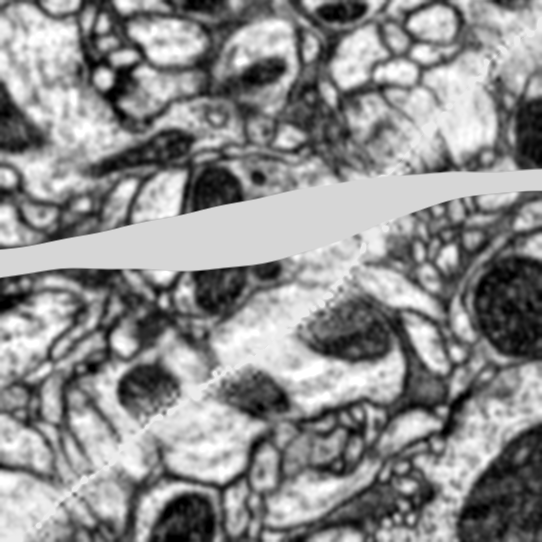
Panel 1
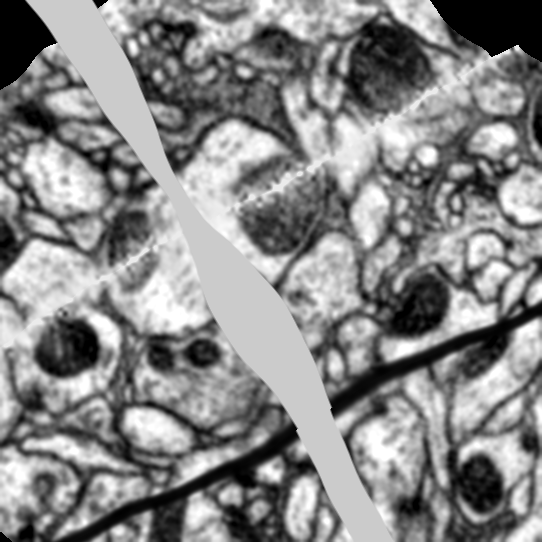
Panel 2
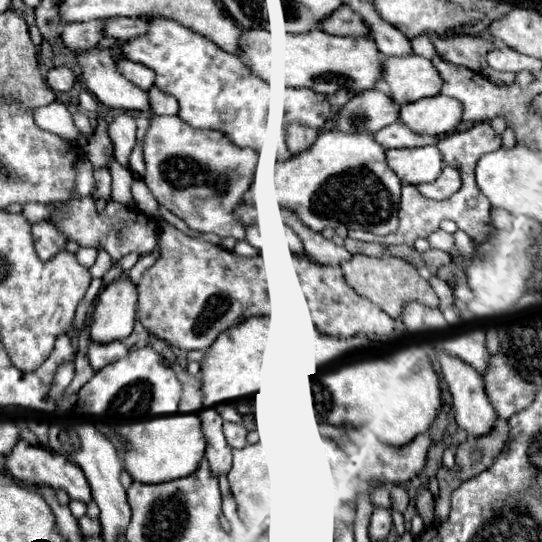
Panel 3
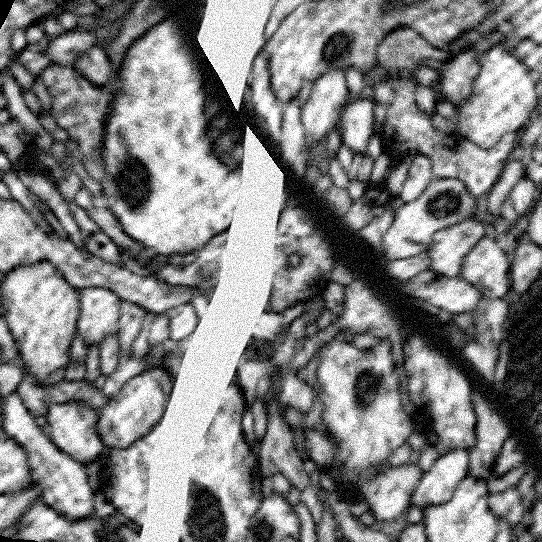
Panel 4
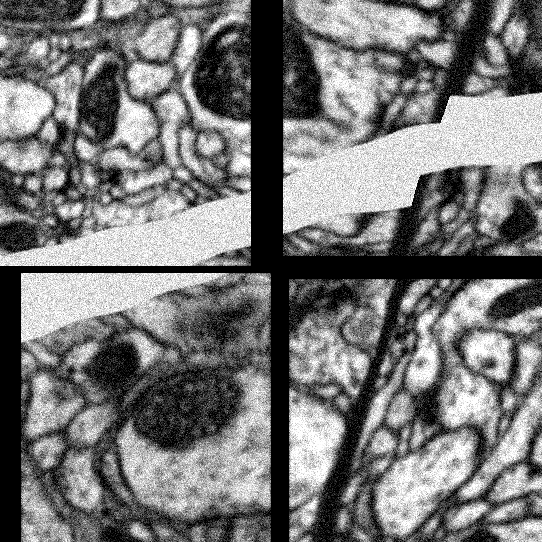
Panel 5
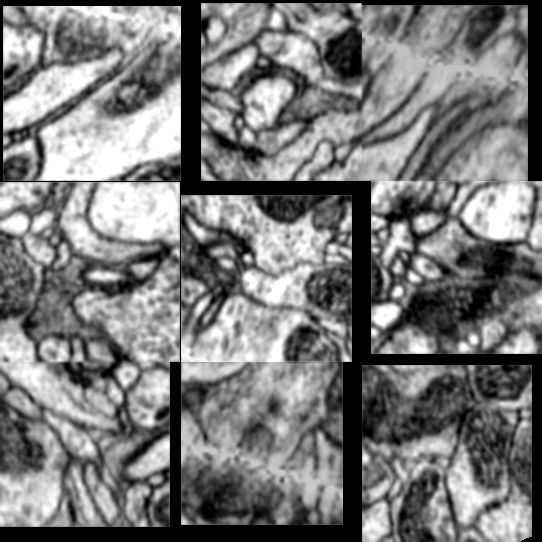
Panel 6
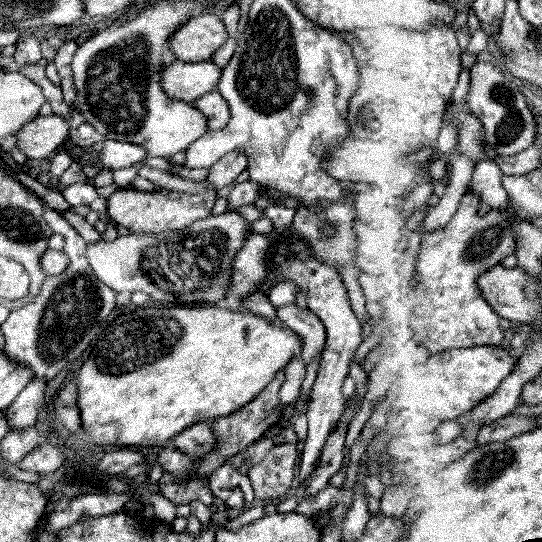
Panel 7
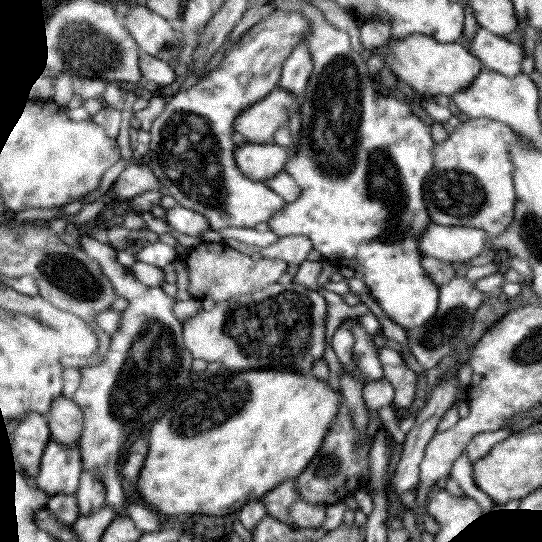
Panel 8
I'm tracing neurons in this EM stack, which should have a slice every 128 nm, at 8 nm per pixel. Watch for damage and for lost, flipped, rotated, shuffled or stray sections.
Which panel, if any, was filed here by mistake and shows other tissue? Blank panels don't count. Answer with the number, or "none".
6

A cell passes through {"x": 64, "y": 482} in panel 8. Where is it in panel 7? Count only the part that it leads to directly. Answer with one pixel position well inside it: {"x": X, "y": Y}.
{"x": 1, "y": 382}

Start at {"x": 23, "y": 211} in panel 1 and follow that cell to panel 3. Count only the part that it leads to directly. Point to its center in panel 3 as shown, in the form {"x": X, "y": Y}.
{"x": 47, "y": 240}

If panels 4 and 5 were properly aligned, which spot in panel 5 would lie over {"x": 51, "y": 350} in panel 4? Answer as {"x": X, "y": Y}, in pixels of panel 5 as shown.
{"x": 425, "y": 465}

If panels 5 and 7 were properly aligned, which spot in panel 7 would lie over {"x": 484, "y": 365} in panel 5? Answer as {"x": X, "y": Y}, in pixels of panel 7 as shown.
{"x": 483, "y": 296}

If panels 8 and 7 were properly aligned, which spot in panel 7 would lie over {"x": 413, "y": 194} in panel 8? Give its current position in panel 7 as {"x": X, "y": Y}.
{"x": 345, "y": 118}

